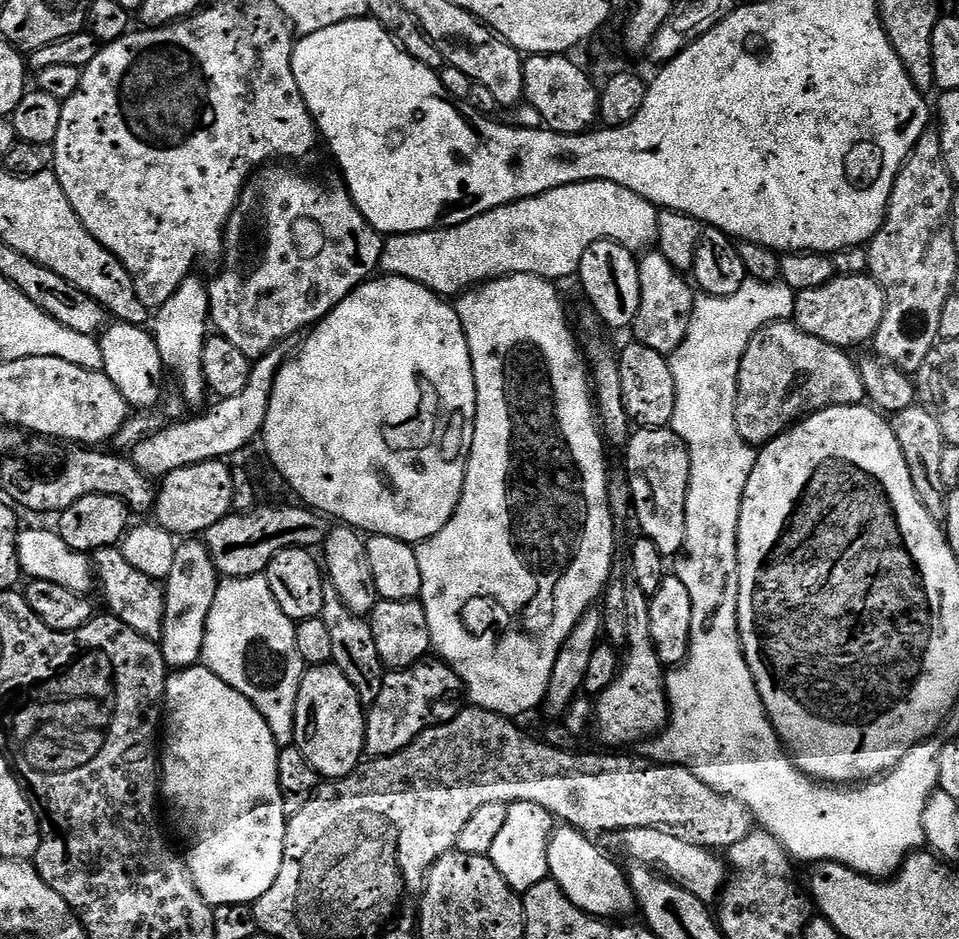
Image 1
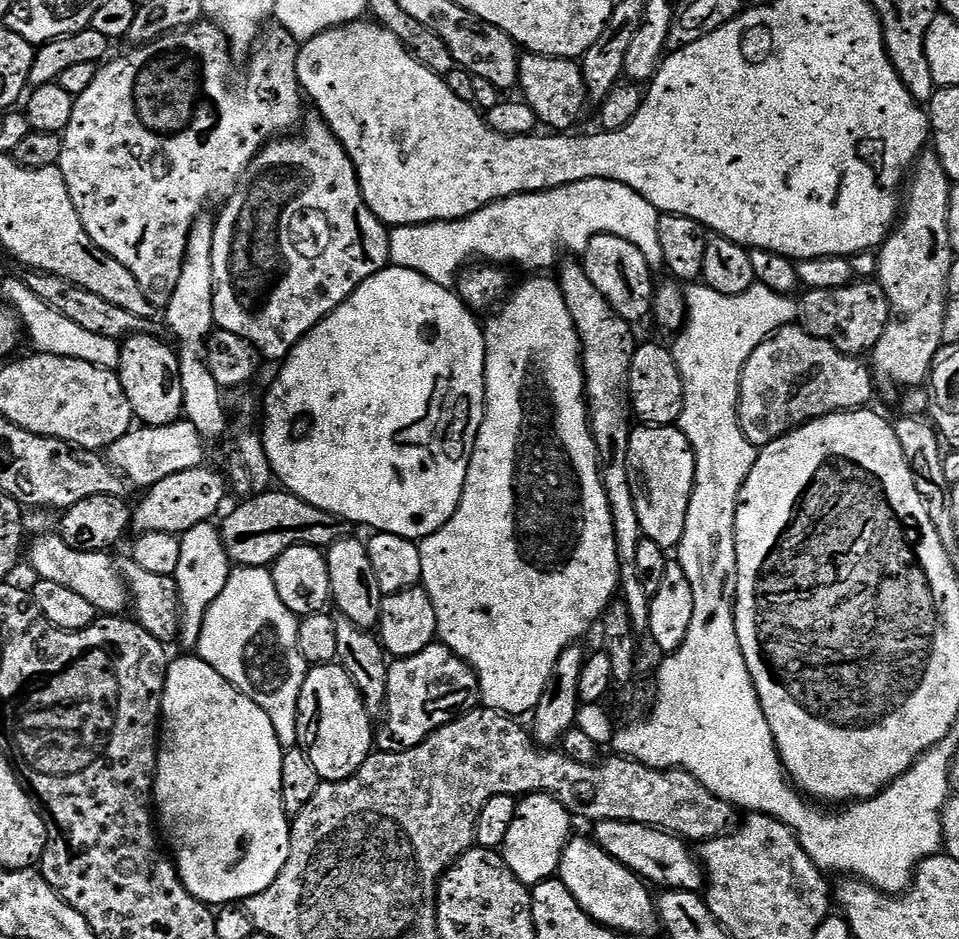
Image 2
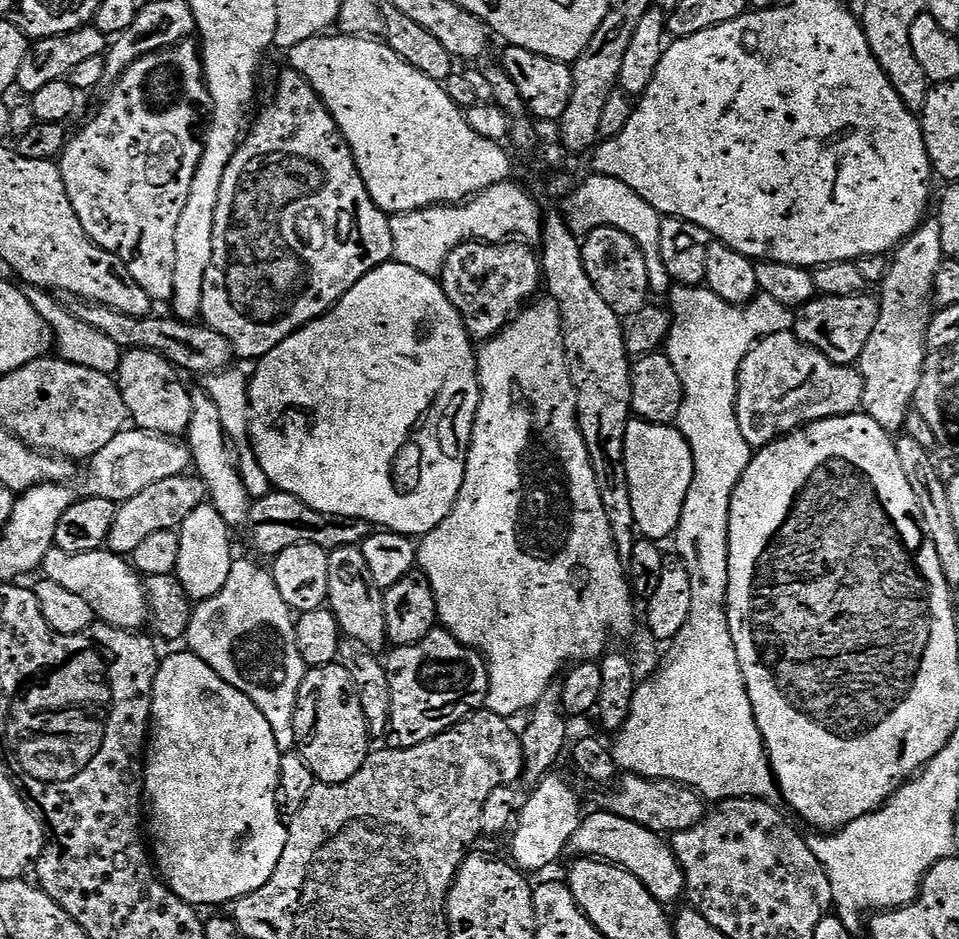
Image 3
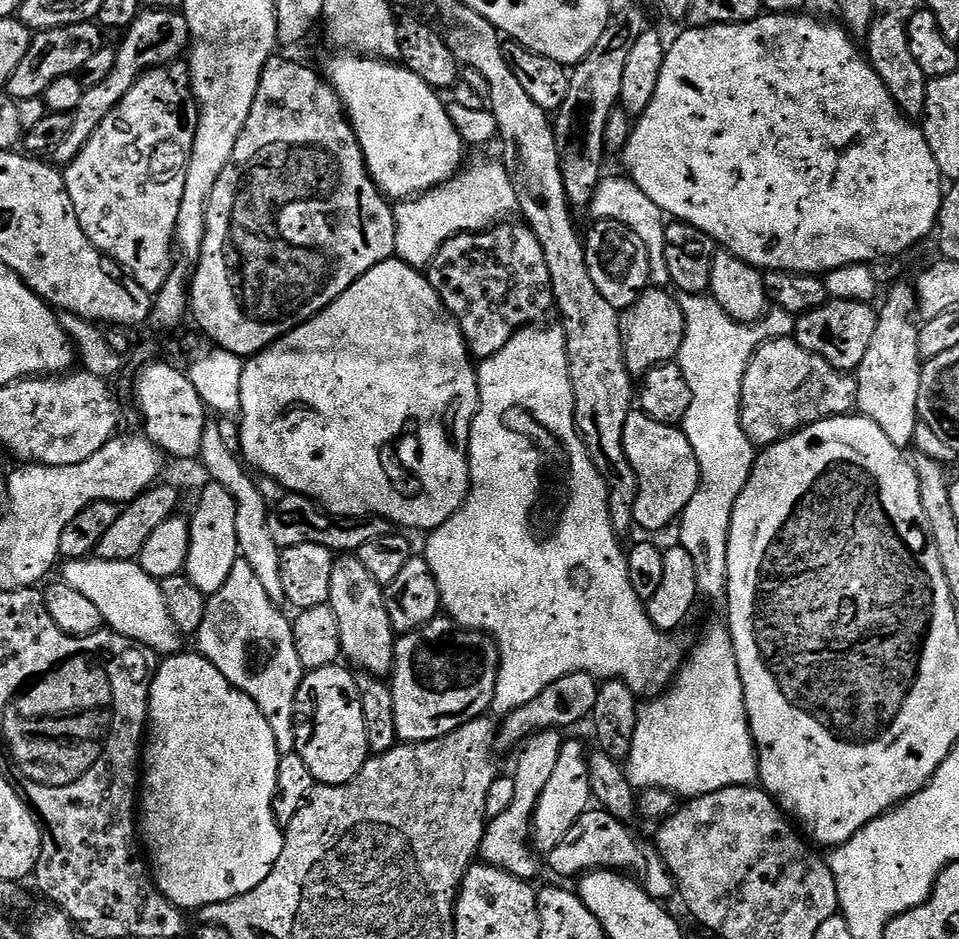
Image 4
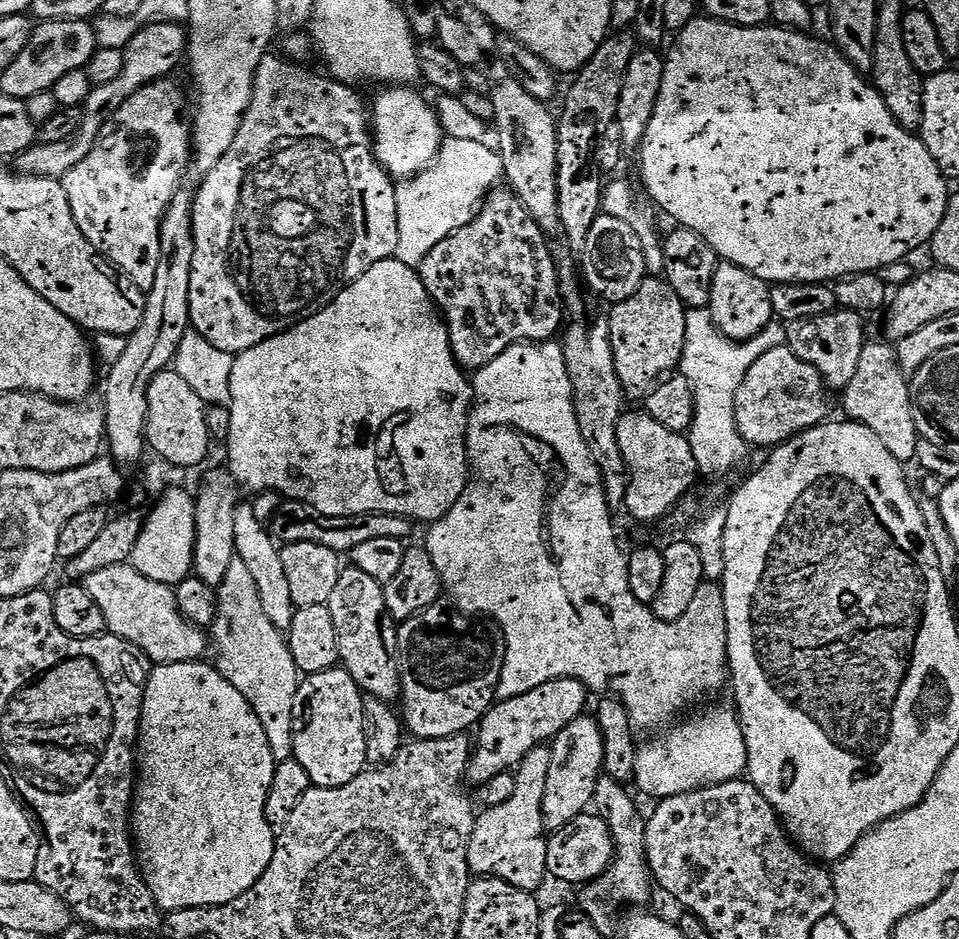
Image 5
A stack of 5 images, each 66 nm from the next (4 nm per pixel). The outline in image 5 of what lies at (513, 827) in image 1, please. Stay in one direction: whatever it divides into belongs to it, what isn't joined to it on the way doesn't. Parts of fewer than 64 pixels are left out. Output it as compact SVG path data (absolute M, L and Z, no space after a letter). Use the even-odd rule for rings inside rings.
M592 714L579 716L566 730L550 742L552 765L546 778L546 798L542 802L544 827L548 830L565 828L589 811L594 790L604 772L604 734L597 717Z

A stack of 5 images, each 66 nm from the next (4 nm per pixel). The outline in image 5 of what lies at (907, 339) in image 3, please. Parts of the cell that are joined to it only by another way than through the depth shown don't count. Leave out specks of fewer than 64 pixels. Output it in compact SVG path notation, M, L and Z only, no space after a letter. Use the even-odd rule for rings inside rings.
M865 343L862 358L858 358L858 370L850 378L850 386L843 389L844 412L849 421L866 426L890 450L895 460L916 460L920 433L916 430L912 413L910 380L900 368L896 348L891 343Z

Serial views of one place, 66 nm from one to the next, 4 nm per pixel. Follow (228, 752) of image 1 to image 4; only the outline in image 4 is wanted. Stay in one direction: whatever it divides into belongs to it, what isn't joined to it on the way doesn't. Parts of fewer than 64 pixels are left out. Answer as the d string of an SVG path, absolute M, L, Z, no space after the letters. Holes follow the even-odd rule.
M177 654L159 661L156 676L150 686L148 695L148 727L146 743L142 748L142 787L138 792L138 836L150 865L152 879L156 881L158 890L165 898L181 910L199 910L211 904L221 904L227 900L238 898L250 890L254 890L274 870L278 858L282 854L284 832L281 824L272 813L274 794L278 786L278 762L281 755L274 742L274 730L270 730L270 722L258 710L258 706L242 690L233 686L212 663L199 654L184 656Z

